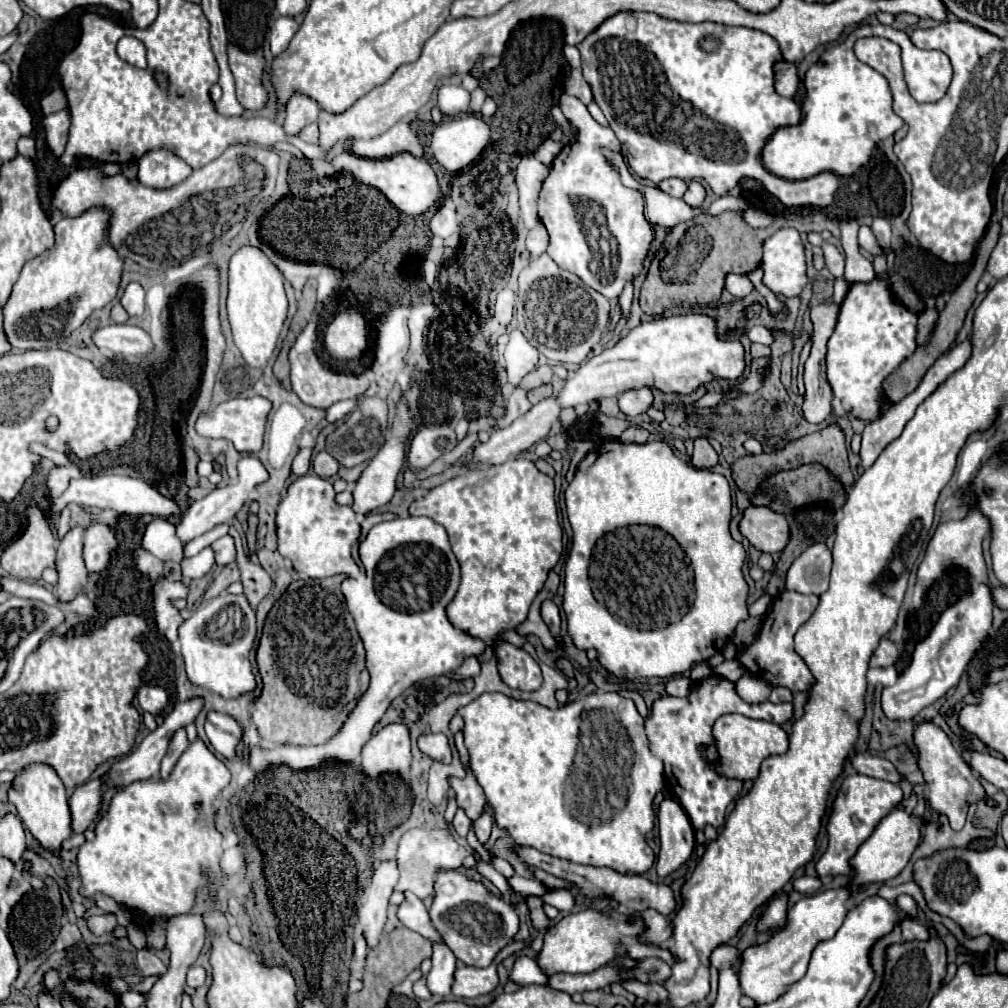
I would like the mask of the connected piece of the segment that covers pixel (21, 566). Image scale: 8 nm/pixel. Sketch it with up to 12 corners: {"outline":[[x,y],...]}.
{"outline":[[38,507],[4,549],[2,567],[36,581],[54,567],[56,539]]}

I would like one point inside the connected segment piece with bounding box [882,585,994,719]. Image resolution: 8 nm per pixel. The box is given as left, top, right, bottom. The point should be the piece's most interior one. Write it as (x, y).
(938, 662)

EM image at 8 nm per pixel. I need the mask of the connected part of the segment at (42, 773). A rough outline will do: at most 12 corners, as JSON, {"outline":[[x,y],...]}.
{"outline":[[44,763],[18,771],[8,801],[48,849],[70,837],[66,787]]}

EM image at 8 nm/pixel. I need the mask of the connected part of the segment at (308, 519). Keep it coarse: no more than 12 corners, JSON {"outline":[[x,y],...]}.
{"outline":[[296,477],[276,511],[298,573],[358,575],[358,515],[332,479]]}

